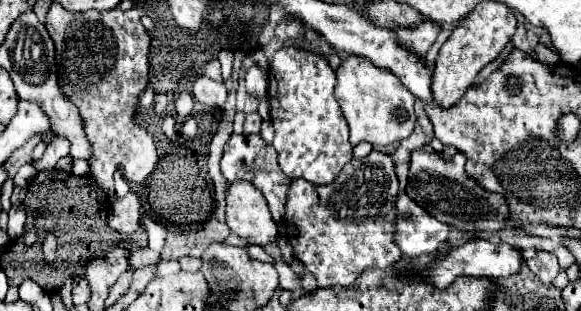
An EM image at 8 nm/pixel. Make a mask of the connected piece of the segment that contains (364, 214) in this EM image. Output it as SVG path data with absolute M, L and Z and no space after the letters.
M372 150L366 158L352 158L344 168L342 172L336 176L336 180L332 184L326 184L326 186L314 186L310 184L308 180L302 180L302 178L294 178L290 182L290 188L288 188L288 198L286 198L286 214L284 214L284 224L286 224L286 238L290 242L290 246L294 248L294 256L306 266L306 270L310 270L314 274L314 278L318 280L318 286L322 288L328 288L332 284L342 284L342 286L350 286L354 284L354 280L366 270L366 268L390 268L394 262L400 260L402 252L398 252L398 246L392 242L392 228L394 228L394 204L396 204L396 196L398 196L398 178L396 178L396 172L394 172L394 162L388 154L382 154L378 150Z

